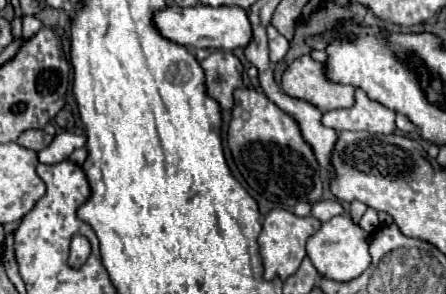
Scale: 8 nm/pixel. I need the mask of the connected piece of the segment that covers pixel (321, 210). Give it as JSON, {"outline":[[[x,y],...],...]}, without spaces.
{"outline":[[[320,200],[312,206],[312,216],[318,218],[320,222],[328,222],[338,214],[344,214],[344,208],[338,200]]]}

